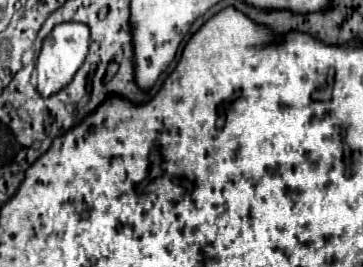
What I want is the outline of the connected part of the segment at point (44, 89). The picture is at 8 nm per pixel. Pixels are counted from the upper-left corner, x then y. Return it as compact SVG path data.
M68 21L68 23L58 23L52 29L52 33L44 39L42 49L40 49L40 55L36 59L38 93L42 97L48 97L48 95L58 93L62 87L66 87L72 81L74 73L84 63L84 57L88 53L88 45L90 45L90 27L86 23Z

